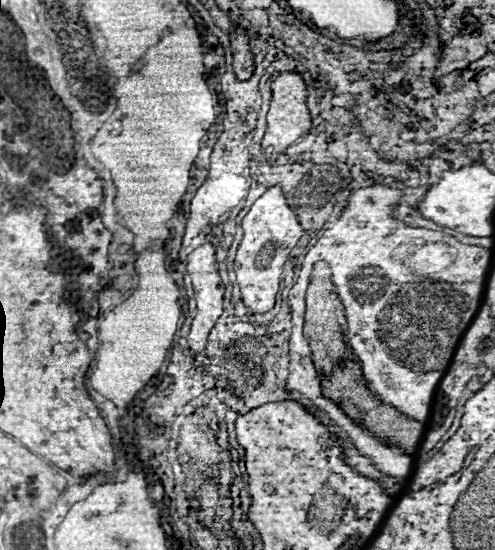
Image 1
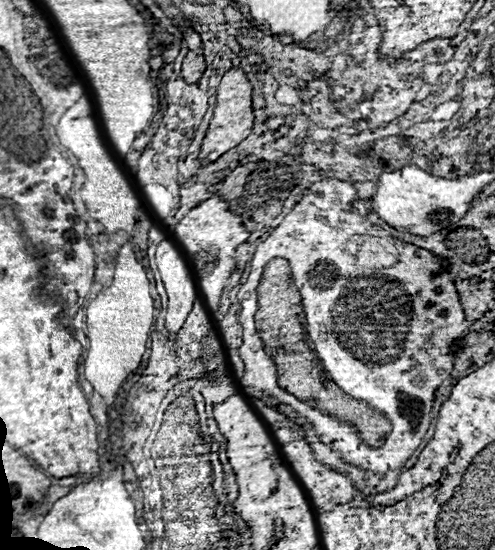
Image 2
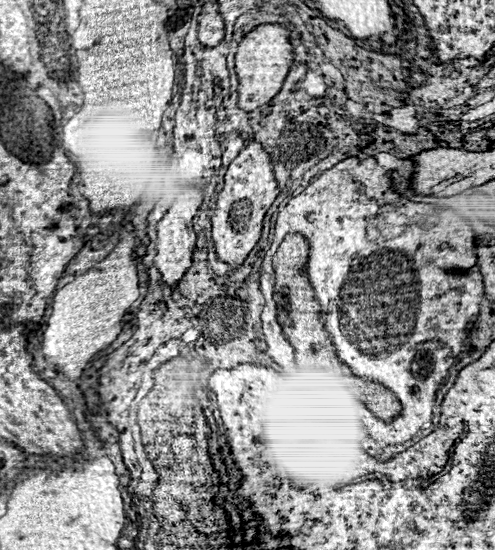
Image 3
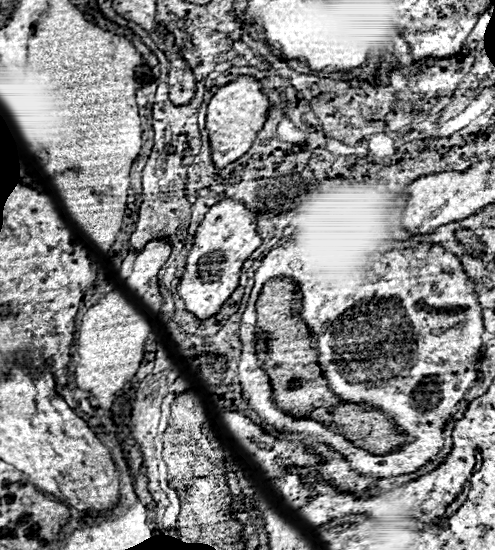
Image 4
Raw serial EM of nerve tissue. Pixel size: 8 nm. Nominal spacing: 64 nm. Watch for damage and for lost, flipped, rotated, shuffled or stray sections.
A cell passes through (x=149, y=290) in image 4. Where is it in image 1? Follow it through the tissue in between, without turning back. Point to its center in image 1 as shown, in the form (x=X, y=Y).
(x=202, y=264)

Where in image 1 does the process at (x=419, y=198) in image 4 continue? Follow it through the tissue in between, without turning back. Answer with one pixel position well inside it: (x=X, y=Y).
(x=476, y=202)

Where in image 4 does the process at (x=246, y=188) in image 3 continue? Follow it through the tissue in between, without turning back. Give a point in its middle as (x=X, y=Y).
(x=226, y=237)

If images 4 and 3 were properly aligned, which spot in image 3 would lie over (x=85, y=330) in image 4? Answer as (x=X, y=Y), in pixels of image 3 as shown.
(x=64, y=300)

